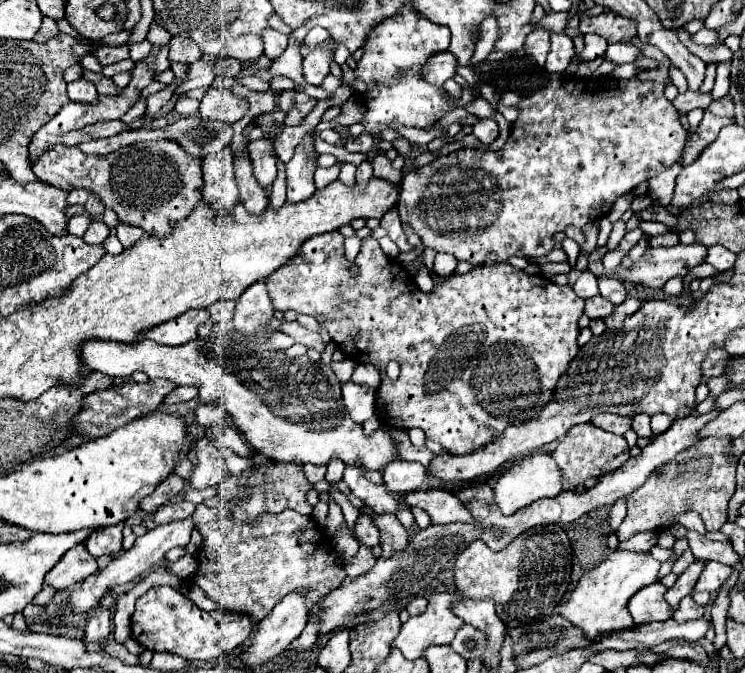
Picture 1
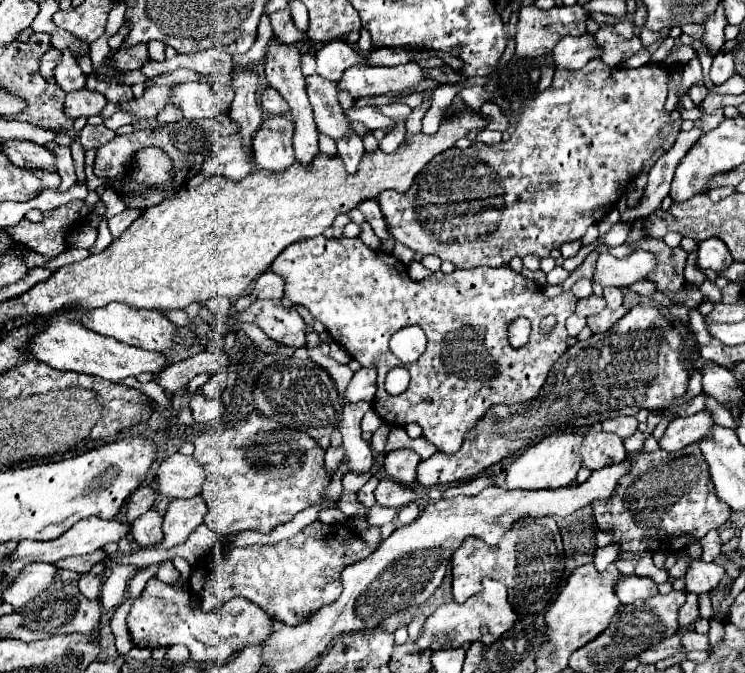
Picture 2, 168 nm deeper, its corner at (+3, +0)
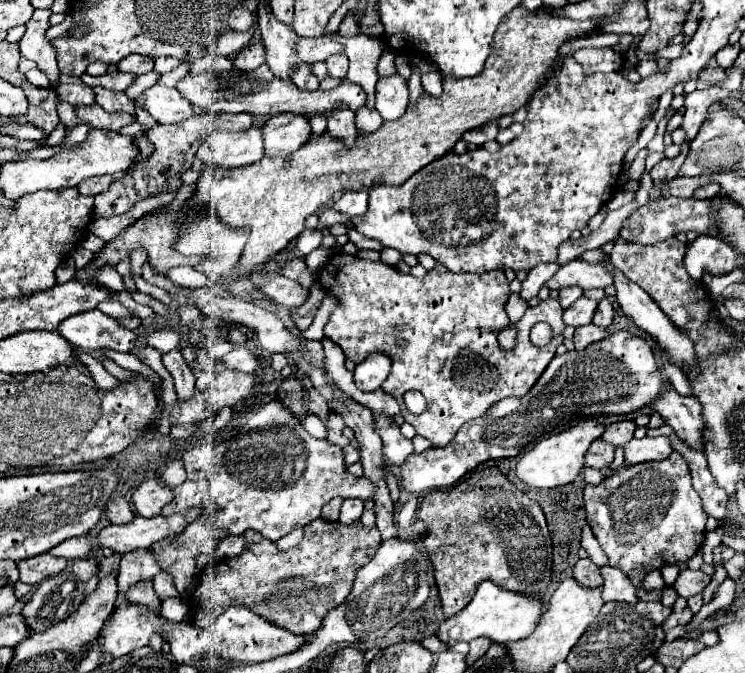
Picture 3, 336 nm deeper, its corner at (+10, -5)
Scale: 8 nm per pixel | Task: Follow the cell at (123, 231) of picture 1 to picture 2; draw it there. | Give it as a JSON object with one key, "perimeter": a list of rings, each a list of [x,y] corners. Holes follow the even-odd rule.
{"perimeter":[[[126,209],[126,211],[118,213],[118,215],[114,215],[114,217],[108,221],[108,227],[110,227],[112,237],[120,237],[122,231],[126,231],[140,215],[142,215],[140,209]]]}

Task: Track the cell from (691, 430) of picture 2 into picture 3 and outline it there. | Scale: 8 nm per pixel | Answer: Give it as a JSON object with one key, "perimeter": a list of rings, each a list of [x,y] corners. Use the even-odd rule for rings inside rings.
{"perimeter":[[[657,436],[657,438],[633,438],[625,446],[625,464],[637,464],[637,462],[651,462],[651,460],[663,460],[673,452],[673,446],[669,438]]]}

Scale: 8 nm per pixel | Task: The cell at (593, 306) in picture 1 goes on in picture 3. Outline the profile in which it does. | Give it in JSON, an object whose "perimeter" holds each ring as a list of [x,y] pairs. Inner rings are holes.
{"perimeter":[[[581,296],[573,306],[569,306],[565,312],[563,312],[563,322],[567,326],[585,326],[591,322],[593,314],[595,314],[595,308],[597,308],[597,302],[595,300],[589,300],[585,296]]]}

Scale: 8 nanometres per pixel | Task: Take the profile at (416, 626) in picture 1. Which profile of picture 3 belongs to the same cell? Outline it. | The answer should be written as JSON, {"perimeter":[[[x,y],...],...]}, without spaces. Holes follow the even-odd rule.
{"perimeter":[[[481,582],[473,600],[451,618],[445,618],[437,628],[437,638],[447,646],[453,648],[457,642],[471,642],[473,638],[489,638],[491,642],[503,644],[511,640],[527,638],[535,626],[541,610],[541,598],[527,598],[523,594],[515,594],[495,586],[493,582]]]}

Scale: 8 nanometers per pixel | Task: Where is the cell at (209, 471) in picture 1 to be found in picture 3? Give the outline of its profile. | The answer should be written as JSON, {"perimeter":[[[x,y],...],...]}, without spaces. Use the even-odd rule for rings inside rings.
{"perimeter":[[[149,478],[139,484],[133,492],[133,506],[135,512],[143,518],[159,516],[161,508],[173,502],[173,486],[165,484],[161,478]]]}

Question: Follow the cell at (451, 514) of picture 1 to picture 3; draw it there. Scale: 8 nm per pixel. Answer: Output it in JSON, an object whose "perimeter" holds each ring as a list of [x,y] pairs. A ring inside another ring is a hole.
{"perimeter":[[[275,402],[263,404],[249,416],[237,436],[217,446],[203,444],[185,452],[183,464],[189,480],[207,480],[209,500],[217,506],[213,506],[211,514],[209,508],[205,508],[197,522],[189,524],[173,544],[155,554],[159,566],[173,576],[179,594],[187,594],[196,586],[195,576],[200,571],[195,570],[195,556],[207,552],[209,540],[215,540],[215,530],[225,530],[229,534],[255,530],[267,540],[279,540],[293,528],[319,518],[321,508],[331,498],[373,500],[377,490],[369,478],[355,478],[347,472],[339,446],[313,438],[291,412],[285,410],[285,422],[275,422]]]}

